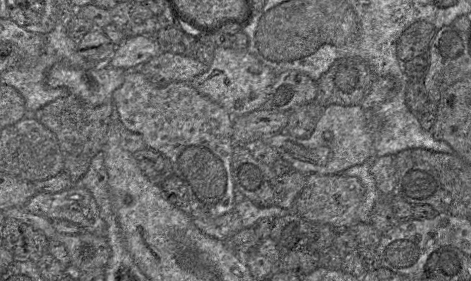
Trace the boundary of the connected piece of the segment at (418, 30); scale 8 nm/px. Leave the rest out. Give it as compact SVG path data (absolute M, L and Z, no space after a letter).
M416 21L404 30L397 44L397 56L405 62L415 56L426 53L436 28L427 21Z

